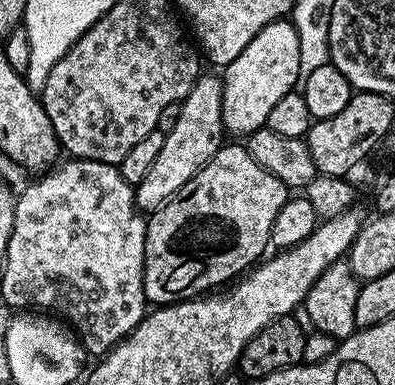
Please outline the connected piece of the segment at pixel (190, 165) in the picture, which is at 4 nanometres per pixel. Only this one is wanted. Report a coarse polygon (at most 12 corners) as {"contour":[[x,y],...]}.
{"contour":[[199,77],[165,131],[179,158],[134,191],[159,210],[223,145],[221,77]]}

